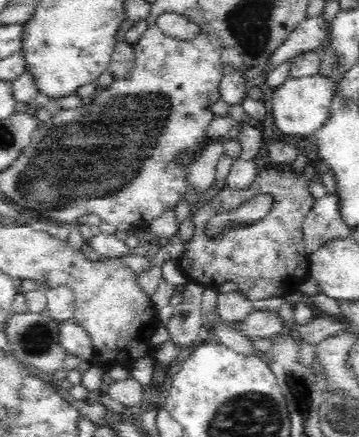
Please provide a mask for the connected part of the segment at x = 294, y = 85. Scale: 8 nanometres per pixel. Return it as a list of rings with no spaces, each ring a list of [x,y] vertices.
[[[318,75],[300,79],[289,78],[281,86],[275,88],[272,93],[272,111],[274,124],[279,132],[295,137],[311,135],[325,123],[328,111],[338,85],[329,78]]]

